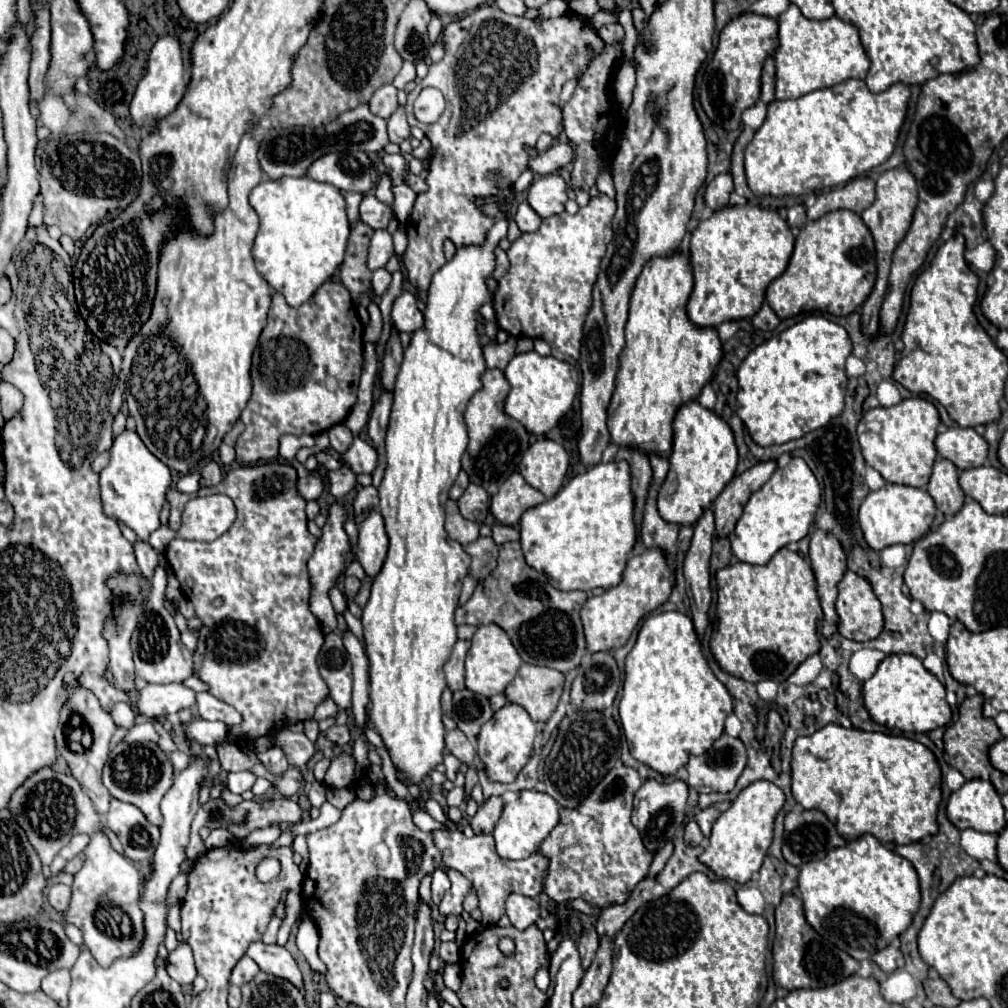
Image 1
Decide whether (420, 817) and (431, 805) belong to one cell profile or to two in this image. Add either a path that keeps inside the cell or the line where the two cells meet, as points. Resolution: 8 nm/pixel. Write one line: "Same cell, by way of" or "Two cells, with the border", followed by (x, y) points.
Two cells, with the border (422, 807), (428, 814), (430, 814), (430, 816), (432, 816), (432, 818), (436, 819), (438, 822), (445, 825), (447, 829)

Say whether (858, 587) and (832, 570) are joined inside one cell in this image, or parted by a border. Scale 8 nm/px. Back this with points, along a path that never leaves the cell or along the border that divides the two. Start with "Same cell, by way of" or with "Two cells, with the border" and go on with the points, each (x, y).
Two cells, with the border (838, 627), (841, 620), (836, 612), (835, 603), (838, 599), (838, 584), (842, 581), (847, 570)

